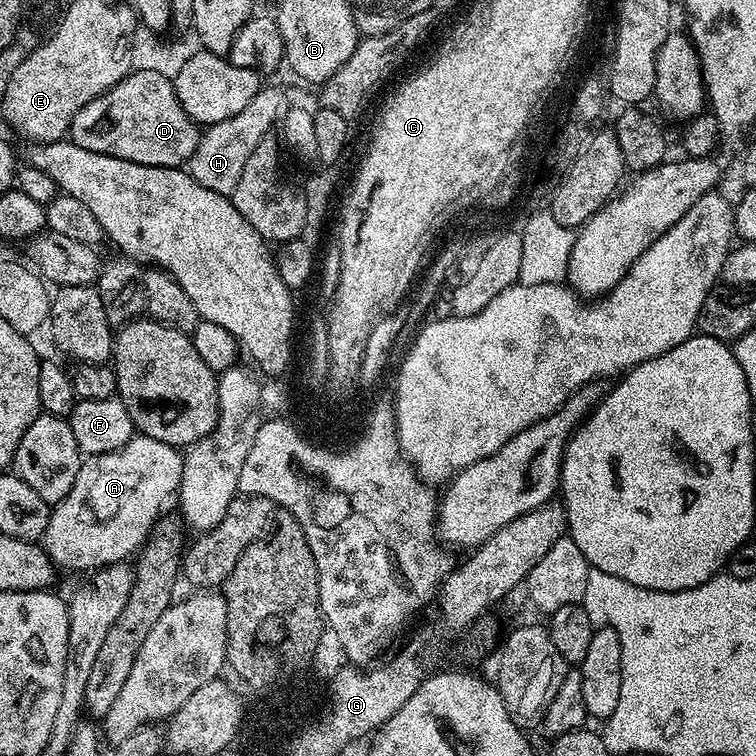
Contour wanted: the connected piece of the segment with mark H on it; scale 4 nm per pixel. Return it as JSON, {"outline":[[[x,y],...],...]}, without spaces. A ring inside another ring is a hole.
{"outline":[[[264,86],[258,94],[254,94],[254,102],[250,102],[246,110],[234,114],[234,118],[226,118],[226,122],[207,125],[201,131],[194,154],[188,159],[188,173],[202,186],[206,186],[206,190],[231,197],[242,178],[242,166],[246,166],[246,158],[250,158],[250,154],[254,154],[256,147],[271,133],[268,131],[271,130],[272,123],[277,123],[283,100],[284,96],[278,89]]]}

